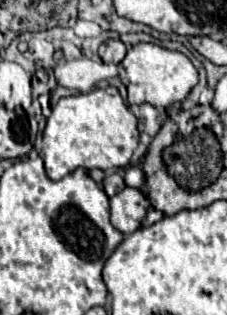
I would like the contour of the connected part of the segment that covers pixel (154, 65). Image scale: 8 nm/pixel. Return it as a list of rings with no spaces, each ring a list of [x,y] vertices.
[[[138,44],[128,54],[124,60],[118,64],[120,80],[128,90],[128,104],[152,104],[156,108],[166,108],[176,102],[182,102],[188,92],[198,84],[198,72],[192,66],[192,62],[172,50],[164,50],[156,44]]]

